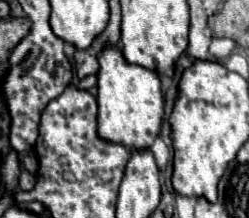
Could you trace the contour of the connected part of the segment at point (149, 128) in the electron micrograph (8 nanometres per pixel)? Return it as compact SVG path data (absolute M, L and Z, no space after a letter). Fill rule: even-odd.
M106 45L98 55L98 135L106 141L122 143L130 149L146 149L160 133L164 99L160 75L156 71L132 65L124 59L118 45Z

